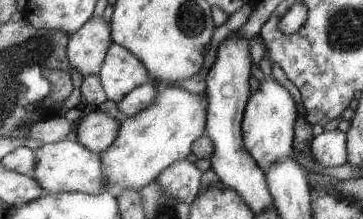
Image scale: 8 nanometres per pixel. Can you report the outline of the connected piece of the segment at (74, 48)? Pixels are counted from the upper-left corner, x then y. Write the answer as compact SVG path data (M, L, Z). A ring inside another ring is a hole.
M103 17L90 18L69 37L67 56L70 65L83 76L98 75L112 38Z

